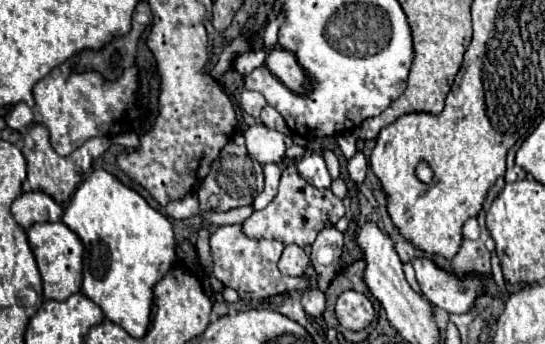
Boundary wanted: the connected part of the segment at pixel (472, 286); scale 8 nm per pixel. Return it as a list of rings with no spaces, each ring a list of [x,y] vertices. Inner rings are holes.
[[[416,258],[412,266],[416,270],[416,280],[422,288],[422,294],[428,298],[428,302],[446,312],[468,312],[472,302],[484,292],[496,296],[492,278],[476,280],[474,276],[466,276],[464,280],[458,280],[456,276],[436,268],[428,258]]]

